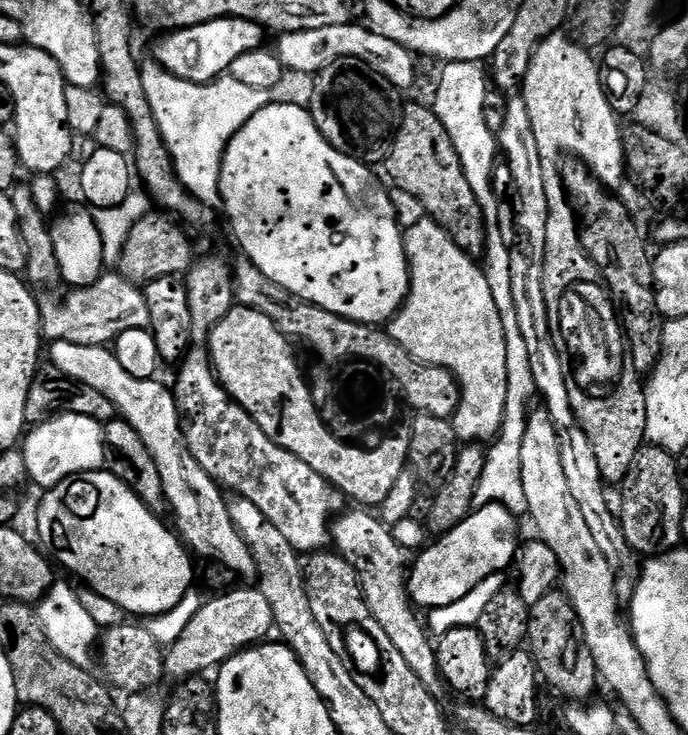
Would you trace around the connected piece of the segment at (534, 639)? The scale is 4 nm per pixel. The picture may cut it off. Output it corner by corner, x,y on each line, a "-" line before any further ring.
553,590
546,594
537,604
531,605
528,613
528,639
527,647
536,659
536,671
552,688
557,688
568,702
588,702
593,699
596,692
596,684
601,683
598,666
594,666
594,654
590,654
590,646
586,646
586,630
582,630
582,622
574,610
574,606
568,601
563,591

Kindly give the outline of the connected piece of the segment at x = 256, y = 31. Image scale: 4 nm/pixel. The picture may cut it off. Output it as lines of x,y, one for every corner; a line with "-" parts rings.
230,18
214,19
200,23
196,27
182,28
167,33
160,38
156,48
155,61
175,77
195,84
208,84
229,73
235,59
250,50
260,48
264,43
266,30
250,19

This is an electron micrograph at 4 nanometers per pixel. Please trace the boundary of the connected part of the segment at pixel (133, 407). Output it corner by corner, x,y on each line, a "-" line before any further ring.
57,340
51,348
51,367
62,370
62,374
72,380
82,382
86,386
94,386
94,390
106,394
106,398
110,398
110,402
116,407
117,413
128,420
134,430
138,430
138,438
146,442
146,450
150,450
150,458
154,458
158,474
162,474
165,501
170,508
172,504
176,522
180,526
179,535
187,547
197,557
205,556
208,562
219,562
237,577
245,576
248,579
245,581
255,581
258,576
256,562
250,554
250,546
246,546
246,542
240,537
240,531
230,518
225,493
220,485
210,478
210,474
206,474
206,470
198,466
194,454
190,454
186,446
173,389
169,385
167,388
160,378
134,378
134,374
127,372
122,362
118,362
111,347
99,344
78,346
74,342

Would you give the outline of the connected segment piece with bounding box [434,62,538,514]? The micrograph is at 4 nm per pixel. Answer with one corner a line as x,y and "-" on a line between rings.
448,62
440,72
440,81
436,84
436,104
434,111
437,118
446,126
446,134
450,134
450,142
454,142
454,150
458,150
458,158
462,162
462,170
466,170
466,179
470,181
470,190
474,190
474,198
484,211
484,221
488,224
488,247
484,249
482,267
490,282
490,291
494,294
494,303
498,306
498,314
502,314
502,330
506,330
506,368
507,368
507,408
503,426
498,439
487,449
488,461
482,474
482,482
478,482
476,491
476,508
485,508
488,504
501,504
511,512
527,513
526,490
522,490
522,438
526,438
528,413
532,399
538,393
534,382
534,370
530,370
530,350
526,350
526,338
518,326
518,309
514,306
514,282
510,278
510,240
504,237
504,228
500,225
500,200
492,189
492,171
498,160
497,137
486,126
486,94
490,84
480,73
479,63

